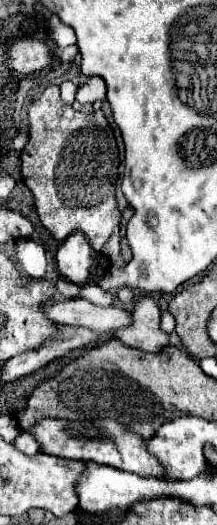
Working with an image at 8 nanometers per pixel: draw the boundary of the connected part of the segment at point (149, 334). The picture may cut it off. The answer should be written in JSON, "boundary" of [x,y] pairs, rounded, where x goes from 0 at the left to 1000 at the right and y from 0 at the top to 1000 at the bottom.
{"boundary":[[[645,566],[599,589],[599,619],[516,630],[516,642],[590,661],[636,661],[654,669],[728,669],[774,657],[774,638],[737,627],[737,589],[710,570]]]}

